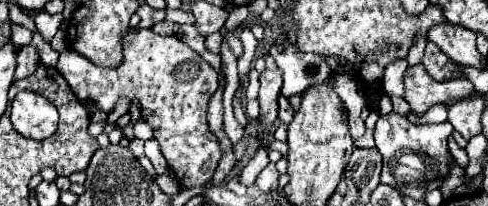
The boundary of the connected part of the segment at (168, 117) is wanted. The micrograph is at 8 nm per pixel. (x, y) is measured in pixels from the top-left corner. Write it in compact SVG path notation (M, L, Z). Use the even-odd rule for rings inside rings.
M128 28L126 34L122 36L122 54L124 54L124 60L120 66L106 68L106 66L96 66L90 58L76 54L72 48L66 48L60 52L58 70L60 74L64 74L72 92L82 104L94 106L106 114L114 110L118 98L140 102L142 122L154 128L154 138L160 142L160 150L168 162L168 168L176 174L178 182L184 188L206 184L214 176L214 170L222 156L218 140L212 134L206 120L208 102L216 92L216 70L200 54L196 54L188 44L184 44L178 36L160 36L150 28Z

